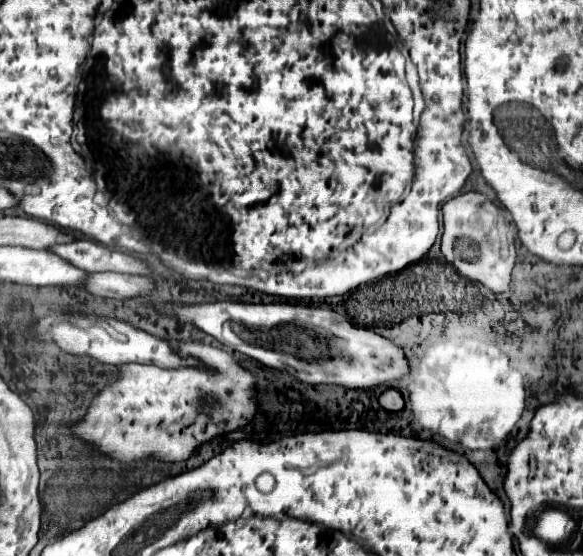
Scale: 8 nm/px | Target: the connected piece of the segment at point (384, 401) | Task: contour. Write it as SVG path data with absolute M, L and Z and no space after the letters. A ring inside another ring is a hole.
M387 389L379 395L379 405L385 409L385 411L401 411L403 409L403 397L397 389Z

